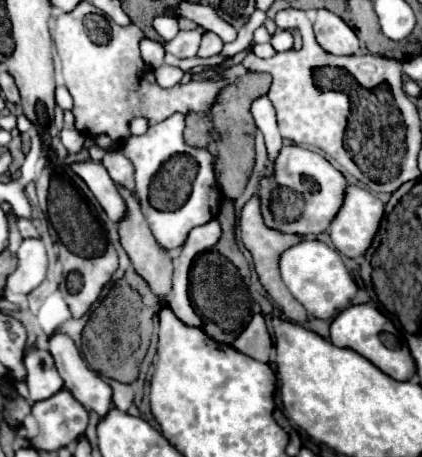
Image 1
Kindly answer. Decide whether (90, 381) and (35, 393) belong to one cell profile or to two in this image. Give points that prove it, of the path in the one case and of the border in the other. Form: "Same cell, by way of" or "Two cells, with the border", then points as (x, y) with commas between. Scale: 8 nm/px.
Two cells, with the border (46, 347), (55, 360), (55, 366), (59, 376), (63, 379), (64, 387)

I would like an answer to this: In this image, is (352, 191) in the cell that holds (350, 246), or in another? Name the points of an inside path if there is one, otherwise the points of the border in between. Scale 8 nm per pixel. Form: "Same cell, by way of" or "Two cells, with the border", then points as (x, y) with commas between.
Same cell, by way of (352, 219)

